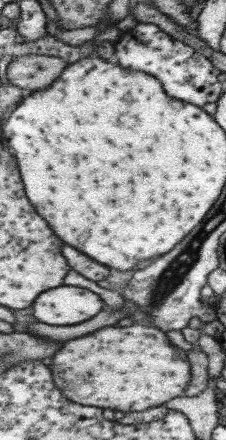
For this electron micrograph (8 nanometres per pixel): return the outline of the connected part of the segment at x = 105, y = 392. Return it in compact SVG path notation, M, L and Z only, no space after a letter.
M151 326L103 328L91 336L65 344L53 360L57 386L69 400L112 411L143 412L183 396L192 384L192 362L188 351L175 346L163 329Z

